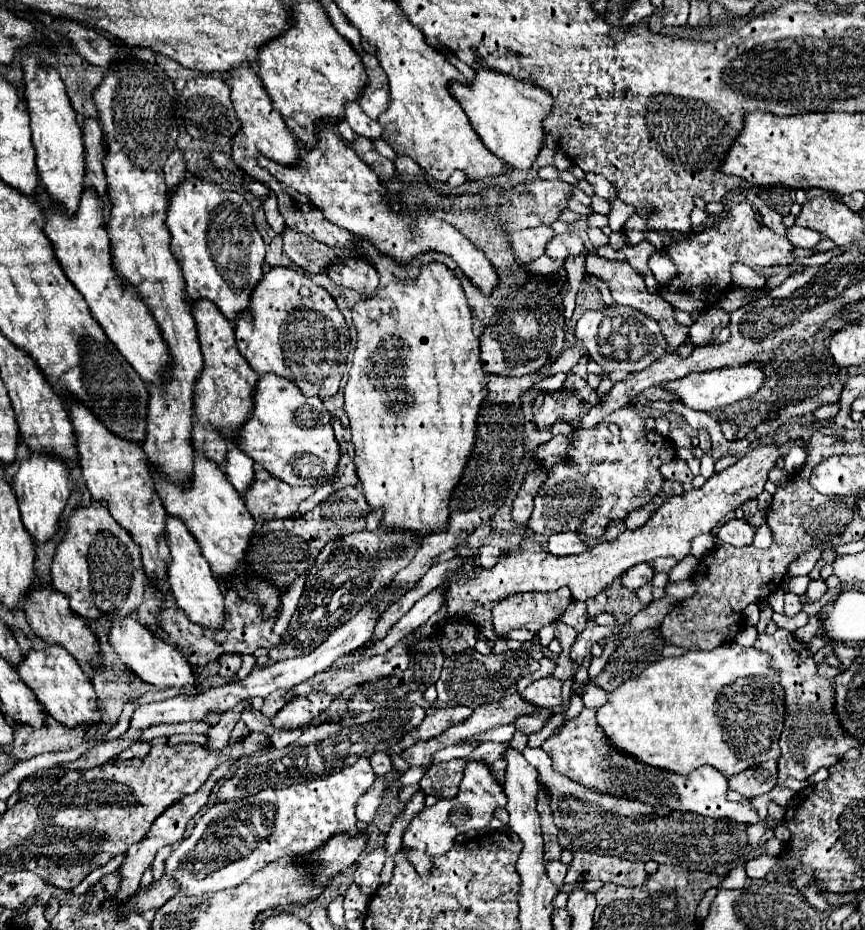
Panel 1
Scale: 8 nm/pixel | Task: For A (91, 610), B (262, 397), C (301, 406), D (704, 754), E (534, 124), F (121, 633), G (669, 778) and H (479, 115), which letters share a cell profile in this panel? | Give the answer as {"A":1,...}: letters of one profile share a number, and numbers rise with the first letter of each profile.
{"A":1,"B":2,"C":2,"D":3,"E":4,"F":5,"G":6,"H":4}

